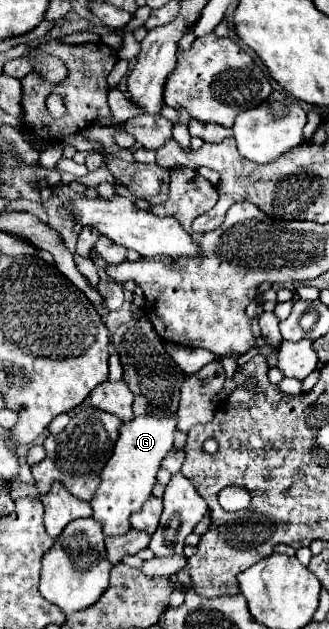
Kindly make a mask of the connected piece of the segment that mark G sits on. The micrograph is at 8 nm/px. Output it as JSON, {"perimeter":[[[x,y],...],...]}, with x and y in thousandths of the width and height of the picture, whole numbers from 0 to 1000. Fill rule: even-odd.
{"perimeter":[[[438,658],[407,661],[395,671],[377,671],[365,677],[365,693],[353,700],[347,719],[334,731],[322,734],[316,747],[304,750],[304,773],[292,779],[292,789],[280,792],[280,811],[286,824],[310,827],[316,849],[353,852],[395,843],[395,817],[419,814],[432,801],[456,792],[462,776],[474,769],[474,750],[486,747],[492,728],[523,715],[529,709],[529,687],[541,677],[541,658]]]}

